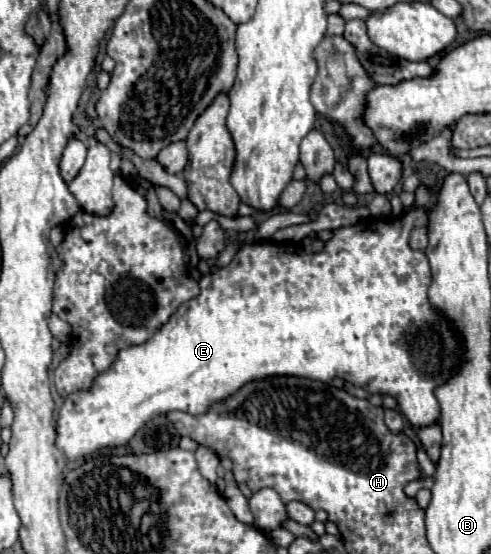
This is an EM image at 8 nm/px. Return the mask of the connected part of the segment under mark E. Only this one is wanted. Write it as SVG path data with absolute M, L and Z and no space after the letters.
M412 209L408 213L404 213L400 219L376 219L376 217L368 217L352 227L340 227L334 231L332 239L326 243L326 247L320 253L302 253L300 255L300 247L298 245L276 245L276 243L252 243L252 245L244 245L236 257L226 265L220 267L208 275L204 275L200 279L200 295L186 301L184 305L180 305L180 309L170 317L170 321L166 325L162 325L154 337L150 337L148 341L140 343L140 345L130 345L126 349L122 349L116 357L116 361L110 365L110 369L98 373L92 381L92 387L88 391L76 391L70 393L64 403L62 409L58 413L58 423L56 423L56 447L64 453L64 457L68 461L76 461L80 457L88 457L100 449L114 449L114 447L124 447L130 443L130 439L152 419L160 417L160 415L168 415L170 411L186 411L192 415L202 415L208 413L212 405L232 397L240 387L244 387L246 383L252 381L262 381L266 377L278 377L278 375L288 375L288 377L306 377L312 381L322 381L328 383L334 377L340 377L352 385L358 385L362 389L368 389L370 393L388 393L398 401L400 411L408 417L408 421L414 427L424 427L424 425L432 425L436 423L438 415L440 415L440 407L438 401L434 397L434 387L442 385L450 373L452 367L456 367L460 363L460 353L462 347L454 335L454 331L450 331L448 321L430 307L428 303L428 287L432 281L430 275L430 267L428 267L428 259L424 255L424 251L414 251L408 245L408 235L414 227L422 227L428 223L428 215L424 209Z

